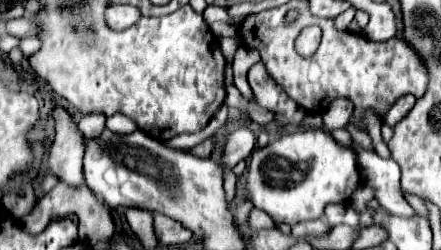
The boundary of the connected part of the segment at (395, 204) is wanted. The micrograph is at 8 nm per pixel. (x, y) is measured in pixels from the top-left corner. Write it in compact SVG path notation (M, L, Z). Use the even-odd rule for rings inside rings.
M358 143L354 145L358 151L358 163L362 167L362 175L366 177L366 183L376 189L376 199L380 205L390 211L392 215L400 217L416 217L418 213L408 205L404 199L400 187L398 187L398 165L394 159L382 159L372 151L362 149Z

